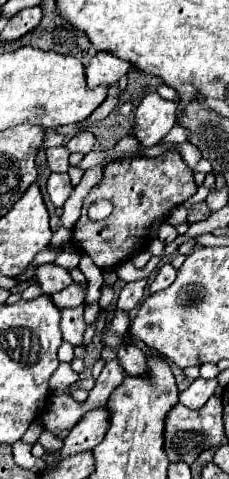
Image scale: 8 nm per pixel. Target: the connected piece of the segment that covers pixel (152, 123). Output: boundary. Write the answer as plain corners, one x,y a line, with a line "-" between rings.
156,92
144,96
134,110
134,138
142,148
158,144
176,124
176,102
162,100

